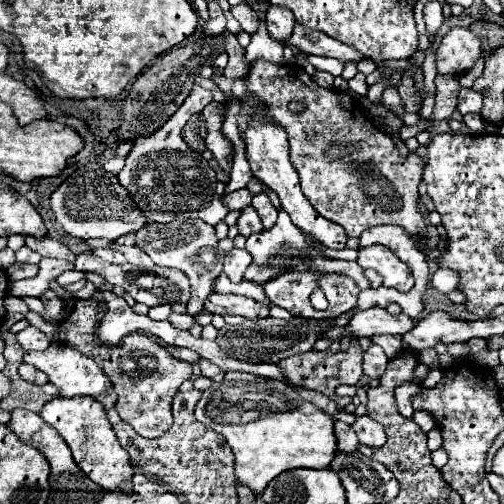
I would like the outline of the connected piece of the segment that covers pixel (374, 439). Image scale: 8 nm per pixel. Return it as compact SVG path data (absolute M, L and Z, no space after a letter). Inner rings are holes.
M359 416L357 422L351 426L353 432L359 436L359 442L371 448L381 448L385 444L385 430L379 422L369 416Z

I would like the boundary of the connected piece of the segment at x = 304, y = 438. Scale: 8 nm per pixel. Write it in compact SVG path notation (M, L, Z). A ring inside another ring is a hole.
M235 372L235 380L229 380L229 384L211 384L197 402L197 420L227 438L235 454L235 476L253 492L263 492L285 470L329 468L337 454L337 438L333 436L335 420L313 402L297 396L285 382L257 374ZM249 390L267 390L267 402Z

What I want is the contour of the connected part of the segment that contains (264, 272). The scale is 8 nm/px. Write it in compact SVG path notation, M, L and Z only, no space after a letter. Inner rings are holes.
M279 210L279 220L273 228L247 238L245 250L251 254L253 260L251 260L249 268L245 270L243 280L255 282L255 284L265 284L265 280L273 280L273 276L277 276L277 272L285 272L285 268L297 268L299 272L305 272L305 268L309 268L309 272L345 274L345 276L351 276L361 290L369 288L369 280L365 278L365 274L357 262L327 258L317 246L313 246L313 240L307 240L305 234L297 226L293 226L293 222L289 220L289 214L285 214L283 210Z

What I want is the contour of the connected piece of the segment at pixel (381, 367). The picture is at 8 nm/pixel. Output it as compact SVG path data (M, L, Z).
M371 344L369 350L365 350L363 354L363 374L369 378L381 378L387 366L387 356L383 352L383 348Z

